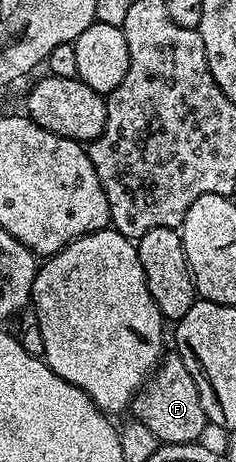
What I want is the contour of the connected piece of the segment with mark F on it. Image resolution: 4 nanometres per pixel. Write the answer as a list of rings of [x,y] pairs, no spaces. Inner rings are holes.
[[[177,352],[165,355],[156,377],[139,393],[136,410],[137,406],[137,421],[144,423],[148,432],[157,436],[159,443],[171,446],[197,443],[201,439],[198,437],[208,430],[204,404],[200,404],[200,392],[196,392],[196,380],[192,380],[192,372],[188,372]]]

